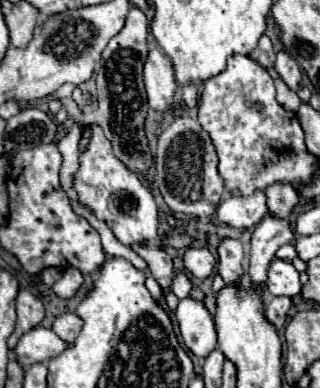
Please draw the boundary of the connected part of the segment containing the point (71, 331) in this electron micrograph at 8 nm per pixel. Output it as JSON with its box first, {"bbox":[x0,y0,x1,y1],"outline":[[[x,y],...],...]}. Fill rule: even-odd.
{"bbox":[51,314,83,342],"outline":[[[61,314],[61,316],[55,318],[51,330],[53,330],[61,340],[73,342],[73,340],[77,338],[81,326],[83,326],[83,320],[81,320],[79,316],[75,316],[75,314]]]}

